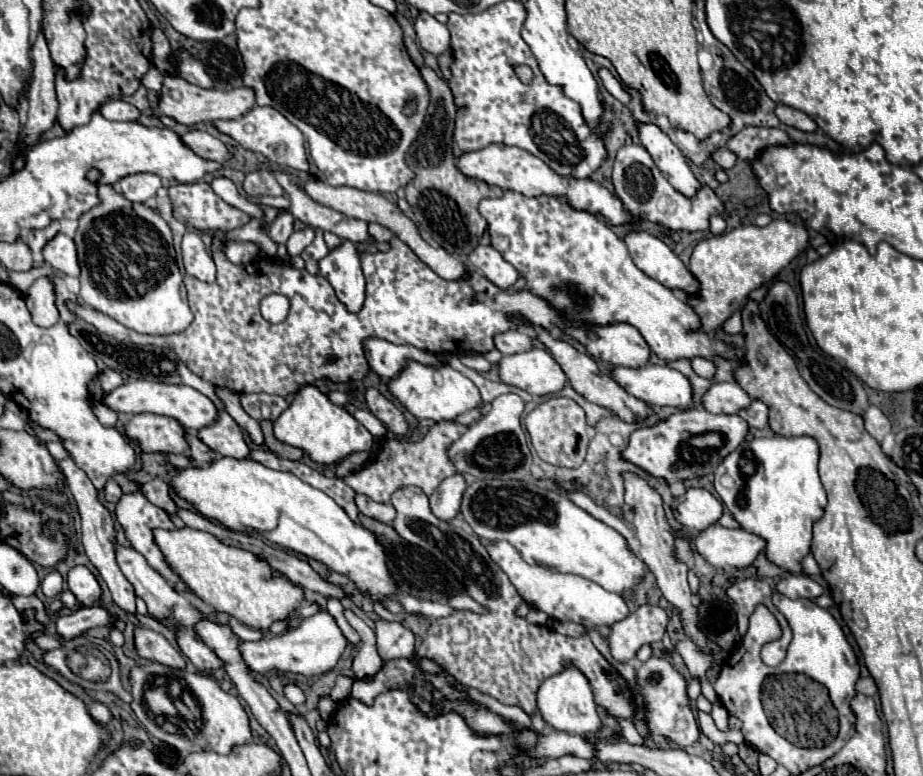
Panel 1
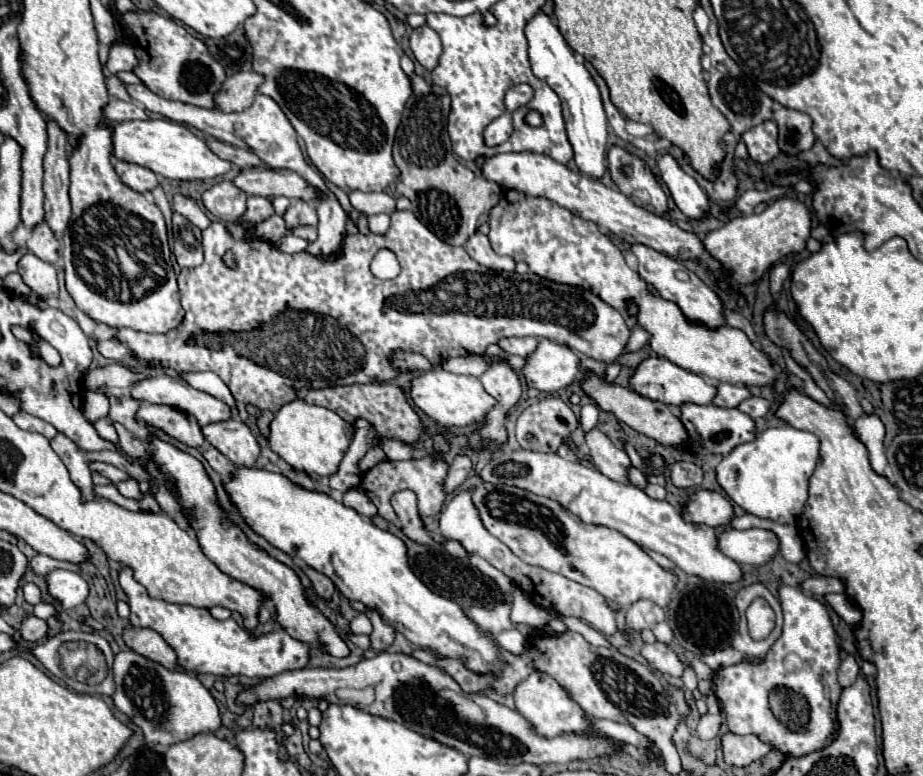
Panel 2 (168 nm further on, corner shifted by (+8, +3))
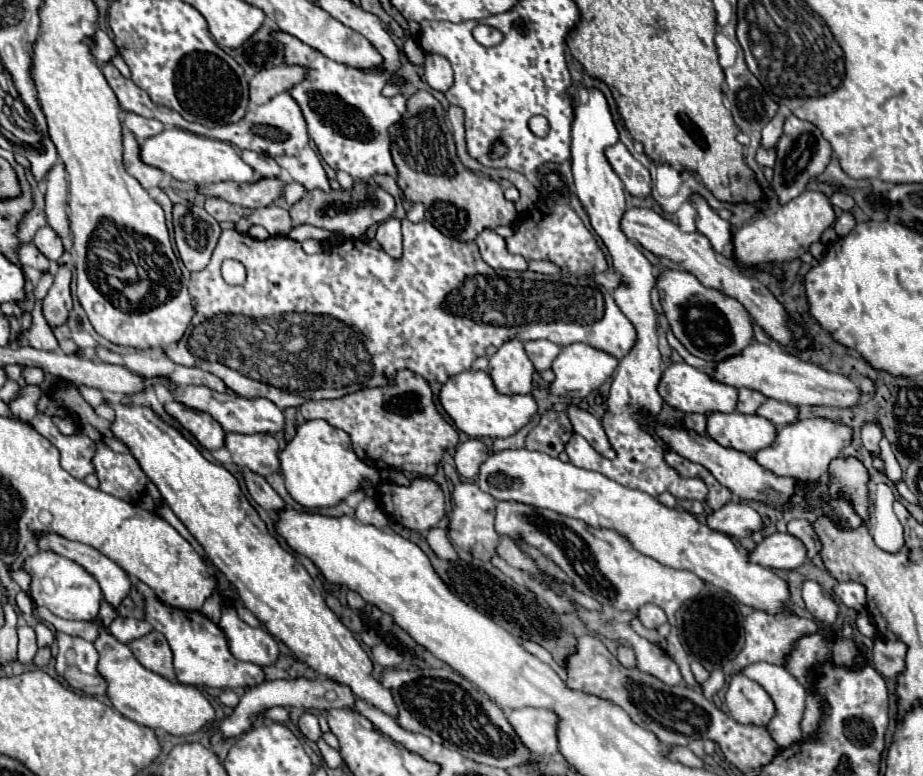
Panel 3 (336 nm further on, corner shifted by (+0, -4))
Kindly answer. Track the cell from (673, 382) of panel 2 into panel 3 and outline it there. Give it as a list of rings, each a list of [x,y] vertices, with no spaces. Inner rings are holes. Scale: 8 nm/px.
[[[674,363],[670,367],[666,367],[666,371],[662,373],[662,379],[658,383],[658,393],[664,399],[664,403],[668,403],[674,409],[680,409],[682,413],[732,413],[736,407],[736,389],[724,383],[716,383],[708,373],[688,365],[688,363]]]

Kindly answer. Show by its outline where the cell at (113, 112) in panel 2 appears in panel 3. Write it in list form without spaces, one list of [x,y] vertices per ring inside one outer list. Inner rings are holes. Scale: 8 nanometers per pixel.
[[[124,113],[124,127],[128,131],[132,131],[132,135],[138,141],[144,141],[156,133],[160,133],[164,129],[164,125],[158,119],[146,119],[142,115],[134,115],[134,113]]]

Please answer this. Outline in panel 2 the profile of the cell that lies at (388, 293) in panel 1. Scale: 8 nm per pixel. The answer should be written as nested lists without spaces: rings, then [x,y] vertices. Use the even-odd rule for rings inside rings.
[[[396,210],[392,212],[392,224],[390,224],[390,232],[386,232],[386,236],[374,236],[374,234],[346,234],[344,240],[342,240],[342,246],[336,254],[328,256],[328,258],[322,258],[322,256],[312,256],[308,252],[298,252],[298,254],[286,254],[282,250],[278,250],[274,244],[266,242],[266,240],[236,240],[232,238],[232,234],[226,230],[226,226],[222,222],[214,222],[210,224],[204,232],[202,232],[202,246],[204,246],[204,262],[196,268],[184,268],[180,274],[178,274],[178,286],[180,286],[180,300],[182,300],[182,308],[186,310],[186,316],[182,320],[180,326],[176,326],[174,330],[166,332],[166,334],[144,334],[144,332],[136,332],[136,330],[130,330],[130,328],[122,328],[118,330],[118,340],[122,344],[126,344],[128,348],[134,350],[136,356],[140,356],[142,360],[146,362],[158,362],[158,364],[164,364],[168,368],[174,368],[176,372],[204,372],[204,370],[210,370],[210,372],[216,372],[222,382],[230,388],[232,396],[238,400],[238,402],[244,402],[244,404],[252,404],[260,410],[272,410],[272,412],[278,412],[284,404],[296,400],[296,380],[298,380],[298,392],[302,388],[334,388],[334,386],[350,386],[350,384],[370,384],[370,382],[388,382],[388,380],[394,380],[398,374],[402,374],[404,370],[400,370],[398,366],[394,366],[392,362],[392,354],[396,350],[404,350],[404,352],[416,352],[416,354],[422,354],[424,358],[430,360],[430,364],[436,368],[440,366],[444,360],[452,358],[452,356],[468,356],[468,354],[478,354],[482,356],[486,346],[488,344],[494,344],[502,338],[512,338],[512,336],[534,336],[534,338],[548,338],[548,340],[554,340],[554,342],[560,342],[560,344],[568,344],[570,348],[582,352],[582,354],[588,354],[590,358],[594,360],[602,360],[602,362],[614,362],[628,338],[630,338],[630,330],[626,328],[626,322],[622,318],[622,314],[618,310],[614,310],[612,306],[608,306],[602,298],[598,298],[596,294],[592,294],[590,290],[586,288],[578,288],[578,286],[568,286],[568,284],[558,284],[558,282],[552,282],[552,280],[544,280],[542,276],[538,274],[532,274],[532,272],[526,272],[526,274],[518,274],[518,272],[498,272],[498,288],[496,288],[496,270],[490,270],[482,264],[478,264],[476,260],[470,260],[468,252],[460,246],[450,246],[446,242],[442,242],[436,234],[432,234],[410,210]],[[380,248],[390,248],[394,254],[396,254],[397,260],[400,260],[400,276],[396,276],[394,280],[380,280],[376,276],[372,276],[370,272],[370,260],[374,258],[374,254],[380,250]],[[226,250],[232,250],[234,256],[236,256],[236,262],[238,262],[238,268],[228,268],[224,262],[222,262],[222,254]],[[256,330],[256,338],[244,338],[246,334],[244,332],[252,332]]]

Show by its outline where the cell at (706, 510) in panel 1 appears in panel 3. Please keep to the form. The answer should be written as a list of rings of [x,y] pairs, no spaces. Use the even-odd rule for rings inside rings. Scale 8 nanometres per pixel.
[[[736,501],[726,503],[718,511],[712,511],[706,517],[706,525],[714,527],[714,531],[722,531],[722,533],[736,537],[736,539],[748,537],[754,531],[764,529],[760,515],[750,505],[736,503]]]

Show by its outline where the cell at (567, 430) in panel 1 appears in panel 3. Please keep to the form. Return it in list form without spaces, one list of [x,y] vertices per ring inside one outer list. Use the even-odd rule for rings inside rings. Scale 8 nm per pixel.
[[[548,411],[538,425],[526,437],[526,449],[542,451],[550,457],[558,457],[562,453],[562,439],[564,445],[572,437],[572,423],[564,411]]]

